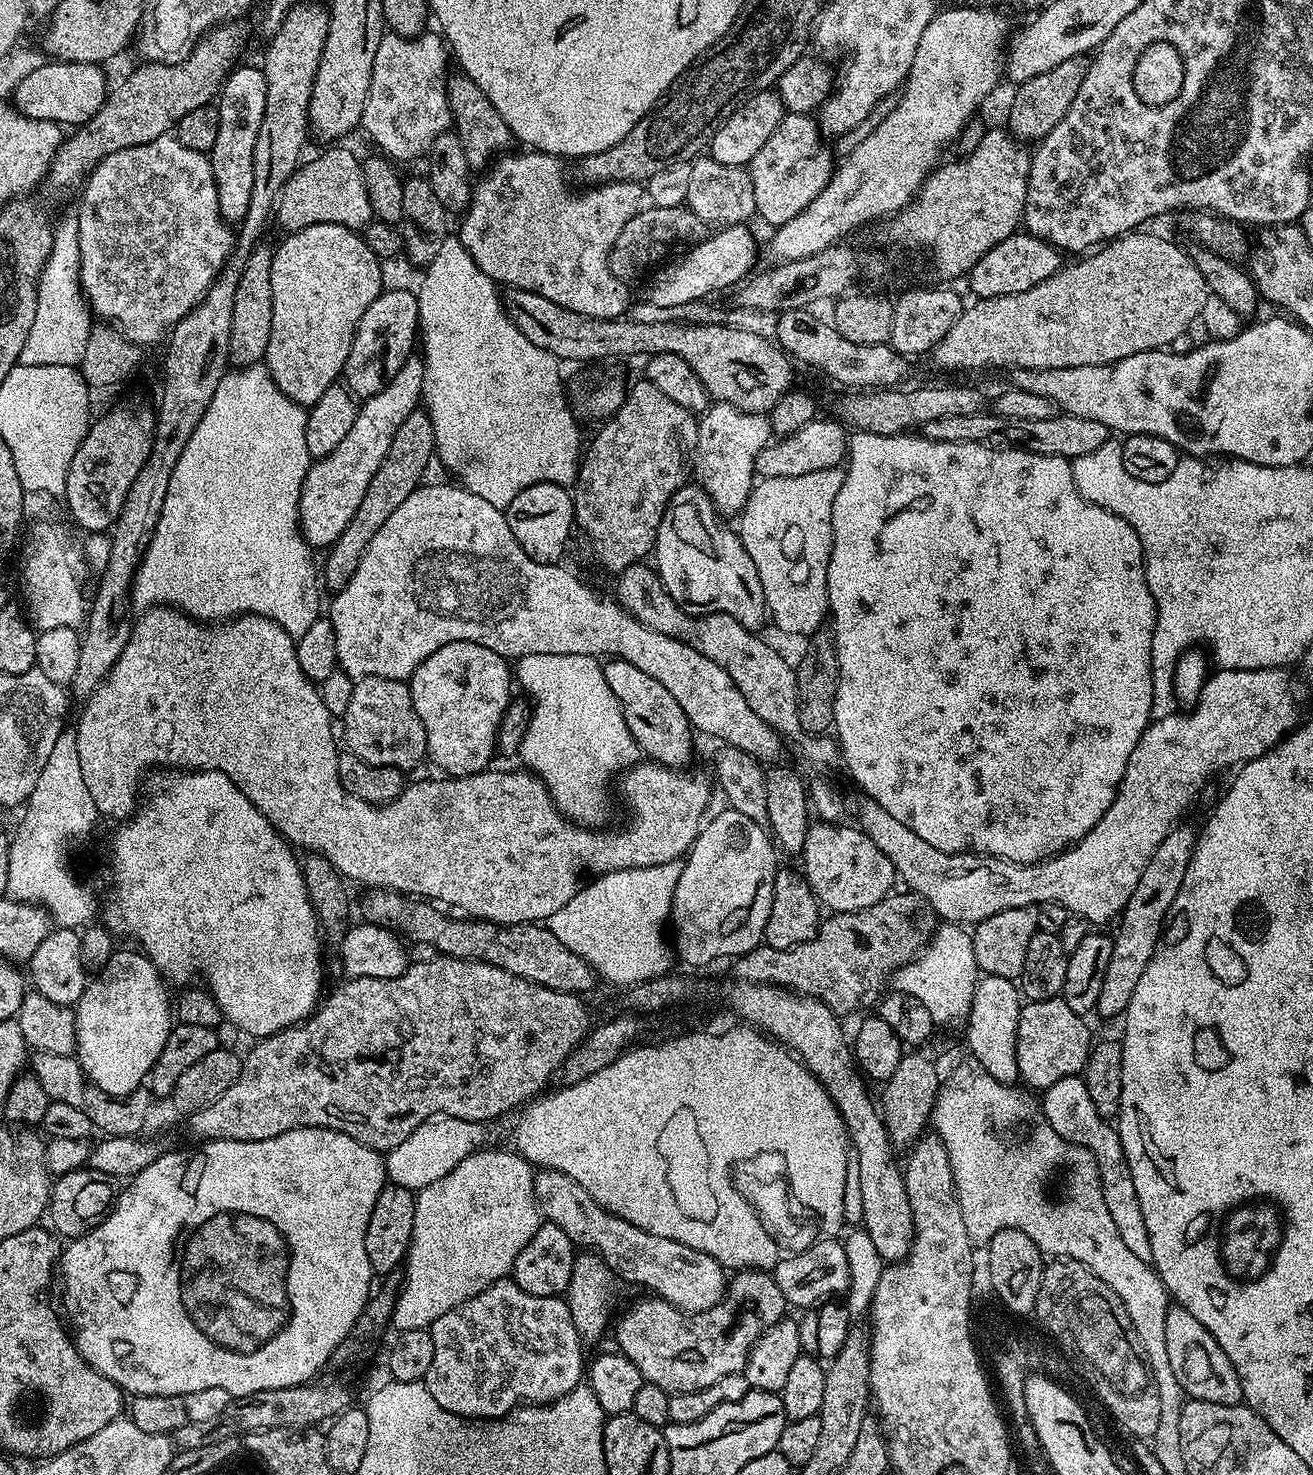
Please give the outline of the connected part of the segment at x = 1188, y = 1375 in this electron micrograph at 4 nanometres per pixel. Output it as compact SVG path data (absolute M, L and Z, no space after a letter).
M1179 1306L1169 1307L1166 1314L1166 1351L1170 1366L1184 1387L1185 1397L1215 1404L1240 1404L1243 1401L1242 1382L1238 1370L1230 1362L1226 1350L1218 1346L1214 1334L1190 1314L1190 1310Z

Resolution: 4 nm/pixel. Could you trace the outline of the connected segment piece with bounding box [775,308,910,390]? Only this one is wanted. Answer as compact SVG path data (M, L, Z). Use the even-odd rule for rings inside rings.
M790 308L775 317L775 339L793 361L801 360L812 368L818 368L830 379L845 384L848 390L879 390L903 385L908 376L909 357L894 350L891 343L861 346L858 342L846 342L831 322L819 320L812 312L815 311L808 308Z

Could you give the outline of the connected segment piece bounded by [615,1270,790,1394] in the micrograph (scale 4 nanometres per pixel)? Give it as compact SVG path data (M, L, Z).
M740 1270L727 1281L724 1296L714 1306L687 1315L665 1300L640 1300L616 1324L615 1347L654 1386L662 1386L670 1394L706 1390L726 1374L744 1371L750 1350L757 1338L785 1319L790 1305L775 1285L768 1270Z

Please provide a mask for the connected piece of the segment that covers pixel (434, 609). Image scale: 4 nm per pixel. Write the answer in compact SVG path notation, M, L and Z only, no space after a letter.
M425 483L416 488L410 494L410 498L406 498L406 502L402 502L402 506L398 506L398 510L394 510L394 514L390 514L390 518L386 518L386 522L382 522L382 526L378 526L378 534L374 534L374 538L370 538L370 542L358 562L358 570L354 570L354 576L350 578L350 582L346 582L344 589L331 597L332 609L329 612L327 609L326 619L333 626L336 663L339 671L345 672L347 676L353 678L377 676L378 678L407 681L414 674L416 667L427 656L442 650L442 646L450 646L459 640L474 642L478 646L486 646L486 650L494 650L494 654L505 657L512 662L519 660L521 656L533 656L534 654L582 654L597 658L616 657L638 666L638 670L646 670L646 674L650 674L650 678L662 682L663 686L670 690L671 697L678 702L679 706L682 706L686 718L697 733L705 732L706 735L720 740L716 742L721 745L729 744L738 750L746 750L746 754L750 754L755 760L761 762L779 761L776 759L780 756L782 737L770 726L766 726L766 722L762 722L762 718L758 718L758 714L754 714L754 710L750 710L750 702L746 702L742 690L738 690L738 686L732 681L730 674L726 674L726 670L722 670L722 666L718 666L718 662L710 662L710 658L706 658L706 654L694 650L694 646L690 646L684 640L675 640L666 634L658 634L658 630L650 630L650 626L638 622L638 618L630 615L615 599L607 600L606 597L591 592L574 573L567 572L564 566L534 562L530 558L530 554L526 554L522 550L522 546L518 546L514 534L510 534L508 517L501 509L490 506L490 502L486 502L486 498L478 498L478 494L470 494L470 490L466 490L459 483L451 483Z

